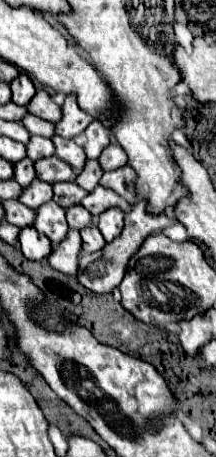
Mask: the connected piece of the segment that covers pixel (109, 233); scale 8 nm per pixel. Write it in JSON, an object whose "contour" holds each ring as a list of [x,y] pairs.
{"contour":[[[117,207],[105,209],[105,213],[99,215],[97,227],[99,227],[99,231],[101,231],[101,235],[105,237],[107,243],[113,241],[121,233],[121,229],[123,229],[123,217],[125,217],[125,213],[121,209],[117,209]]]}

